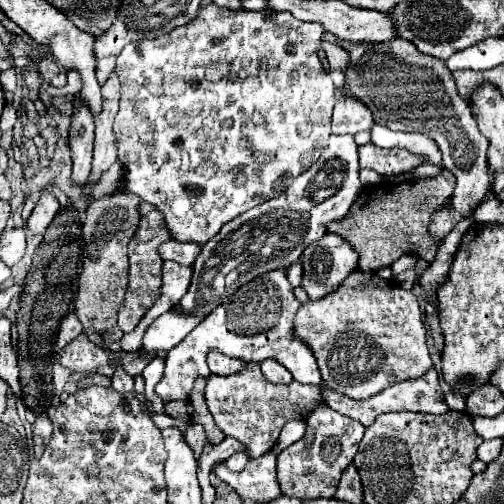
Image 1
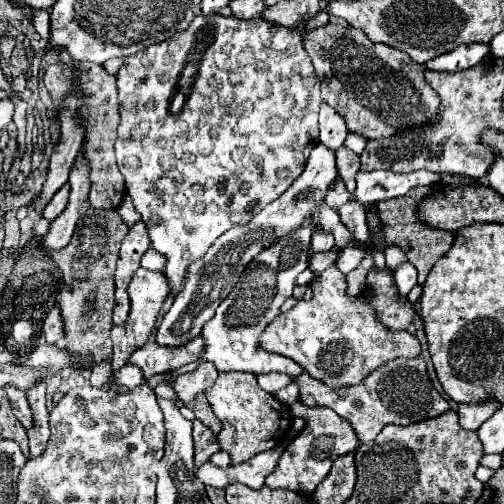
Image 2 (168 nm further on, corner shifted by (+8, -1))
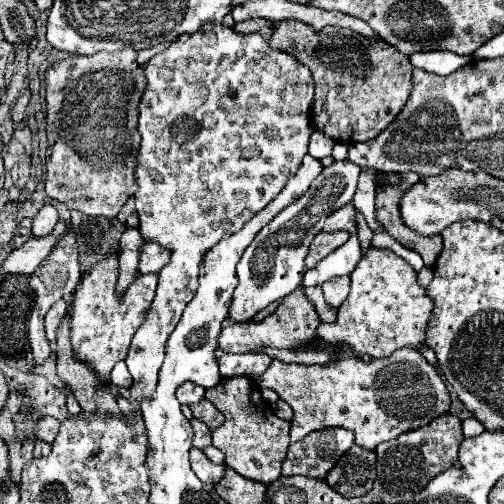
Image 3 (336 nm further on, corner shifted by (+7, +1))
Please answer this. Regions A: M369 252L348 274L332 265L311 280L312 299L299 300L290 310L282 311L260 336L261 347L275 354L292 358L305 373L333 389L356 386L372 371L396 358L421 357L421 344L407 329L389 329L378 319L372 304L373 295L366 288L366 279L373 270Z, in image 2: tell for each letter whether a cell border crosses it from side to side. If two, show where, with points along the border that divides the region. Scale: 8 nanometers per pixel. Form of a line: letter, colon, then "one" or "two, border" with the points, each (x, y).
A: two, border (347, 274), (345, 278), (347, 291), (351, 295), (356, 295), (365, 288)

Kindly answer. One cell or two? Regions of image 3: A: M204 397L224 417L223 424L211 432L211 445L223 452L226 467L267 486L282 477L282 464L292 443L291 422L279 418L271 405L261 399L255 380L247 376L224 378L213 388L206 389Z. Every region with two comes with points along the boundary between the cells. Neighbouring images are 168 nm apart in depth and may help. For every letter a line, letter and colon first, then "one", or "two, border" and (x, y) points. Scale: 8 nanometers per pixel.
A: one

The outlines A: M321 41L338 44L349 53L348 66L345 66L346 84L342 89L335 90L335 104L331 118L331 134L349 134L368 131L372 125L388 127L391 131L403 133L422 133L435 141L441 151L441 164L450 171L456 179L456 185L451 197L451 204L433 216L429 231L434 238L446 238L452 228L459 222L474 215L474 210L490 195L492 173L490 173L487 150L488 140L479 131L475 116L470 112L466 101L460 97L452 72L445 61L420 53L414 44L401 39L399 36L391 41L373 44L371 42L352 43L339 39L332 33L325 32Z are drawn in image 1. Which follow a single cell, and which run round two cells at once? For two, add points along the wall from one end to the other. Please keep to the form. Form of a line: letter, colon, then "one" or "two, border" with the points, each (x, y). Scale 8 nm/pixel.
A: two, border (336, 97), (341, 94), (353, 96), (371, 113), (375, 123)

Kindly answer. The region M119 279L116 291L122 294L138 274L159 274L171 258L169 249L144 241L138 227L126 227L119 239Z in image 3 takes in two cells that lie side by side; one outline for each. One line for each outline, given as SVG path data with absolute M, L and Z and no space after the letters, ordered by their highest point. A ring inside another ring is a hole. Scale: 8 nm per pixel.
M126 227L125 232L119 239L120 265L119 279L116 285L116 291L119 294L122 294L138 275L138 257L143 242L144 239L141 237L141 231L138 227Z
M144 241L140 247L138 274L159 274L171 258L169 249L153 241Z

